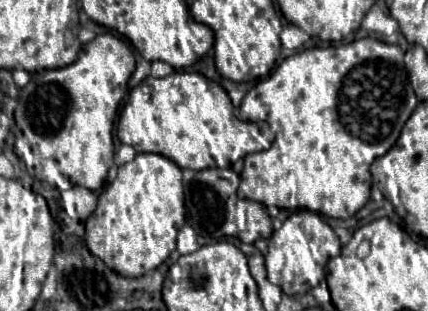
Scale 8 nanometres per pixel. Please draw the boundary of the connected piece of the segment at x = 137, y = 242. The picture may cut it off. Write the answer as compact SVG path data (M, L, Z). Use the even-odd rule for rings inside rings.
M137 154L135 160L119 166L117 178L105 186L99 196L93 218L85 222L85 242L91 254L101 258L117 274L137 278L149 270L155 270L175 250L175 238L179 228L185 224L185 198L183 198L183 176L181 168L163 158L161 154Z

